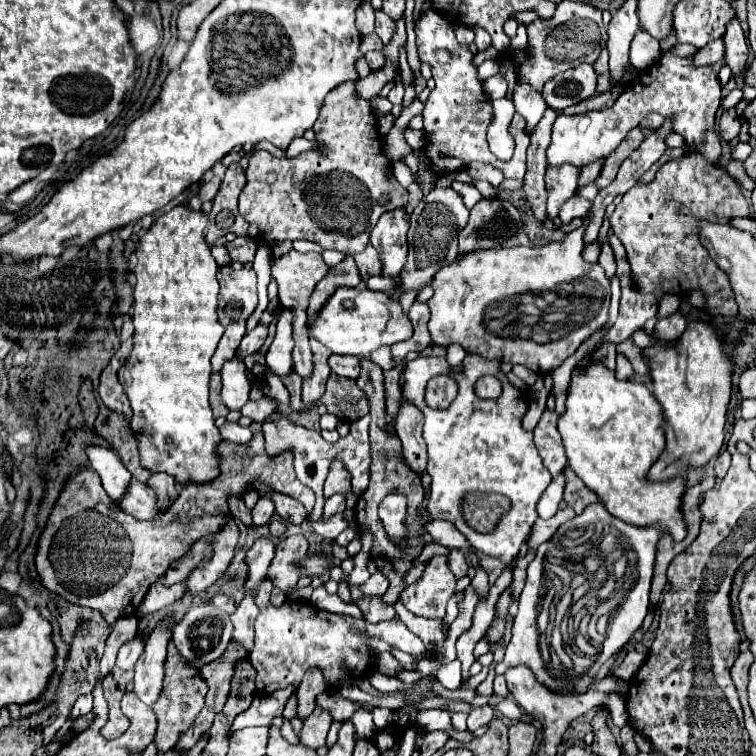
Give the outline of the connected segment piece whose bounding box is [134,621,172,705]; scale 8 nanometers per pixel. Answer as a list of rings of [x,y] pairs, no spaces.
[[[164,621],[158,629],[154,629],[148,635],[146,649],[134,667],[134,693],[142,701],[146,701],[146,705],[152,705],[162,689],[170,629],[172,629],[172,625],[168,621]]]

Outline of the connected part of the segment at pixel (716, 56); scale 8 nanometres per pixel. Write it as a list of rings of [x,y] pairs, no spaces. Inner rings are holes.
[[[716,39],[712,43],[708,43],[706,47],[702,47],[696,55],[694,55],[694,63],[696,65],[714,65],[724,57],[726,49],[724,49],[724,39]]]

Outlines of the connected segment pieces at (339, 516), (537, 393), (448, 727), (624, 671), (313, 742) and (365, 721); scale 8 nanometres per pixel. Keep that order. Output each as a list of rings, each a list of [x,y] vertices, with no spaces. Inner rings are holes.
[[[336,513],[327,522],[323,523],[321,521],[310,521],[310,525],[312,525],[312,529],[314,529],[318,535],[322,535],[324,539],[336,539],[342,531],[348,528],[348,523],[343,513]]]
[[[550,373],[540,375],[538,381],[530,387],[530,397],[532,397],[532,401],[530,401],[528,413],[526,413],[524,421],[522,421],[522,427],[524,427],[526,431],[532,431],[532,429],[536,427],[536,423],[540,421],[542,411],[544,411],[544,407],[546,407],[546,399],[548,399],[550,389],[552,389],[552,375],[550,375]]]
[[[426,709],[426,711],[420,711],[418,717],[416,717],[417,723],[420,727],[424,727],[426,731],[434,731],[434,729],[442,729],[450,735],[450,739],[456,739],[460,743],[468,743],[474,735],[470,731],[456,731],[452,727],[450,712],[440,709]]]
[[[636,650],[628,652],[622,664],[615,670],[615,675],[625,679],[626,681],[630,681],[634,678],[638,669],[642,667],[644,661],[646,661],[646,657],[646,654]]]
[[[316,705],[314,713],[304,721],[304,727],[300,731],[302,745],[306,745],[310,749],[324,747],[330,725],[332,725],[332,715],[326,709],[322,709],[322,707]]]
[[[364,709],[356,711],[354,717],[352,717],[352,723],[354,723],[354,727],[356,727],[358,739],[372,739],[372,737],[374,737],[376,725],[374,725],[372,715],[370,715],[368,711],[364,711]]]

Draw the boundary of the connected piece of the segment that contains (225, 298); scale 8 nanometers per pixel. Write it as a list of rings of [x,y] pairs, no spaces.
[[[220,267],[218,269],[218,281],[220,281],[220,295],[218,295],[218,317],[220,323],[226,327],[218,349],[212,357],[212,369],[220,371],[224,361],[232,359],[236,355],[236,347],[240,345],[244,333],[246,333],[246,319],[252,315],[252,311],[258,305],[258,297],[256,297],[256,273],[254,269],[240,269],[234,271],[232,267]]]

